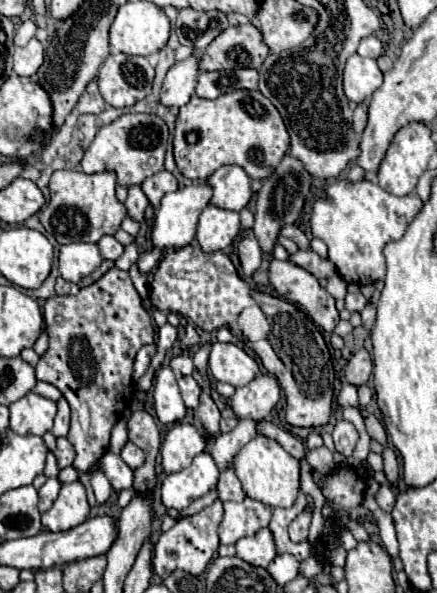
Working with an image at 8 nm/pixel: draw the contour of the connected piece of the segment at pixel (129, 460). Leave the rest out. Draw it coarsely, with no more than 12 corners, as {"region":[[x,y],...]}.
{"region":[[126,442],[120,458],[130,468],[144,462],[144,452],[132,442]]}

